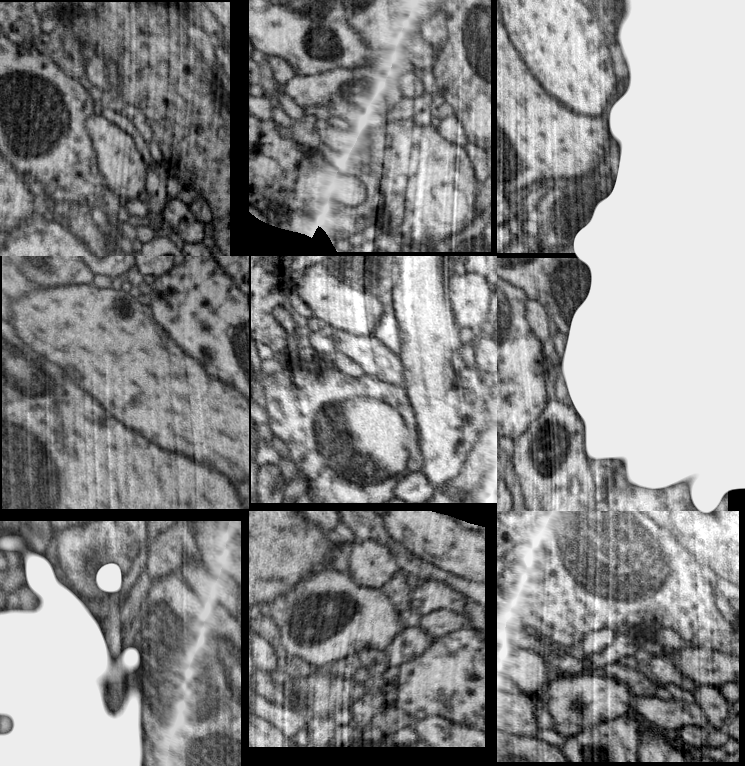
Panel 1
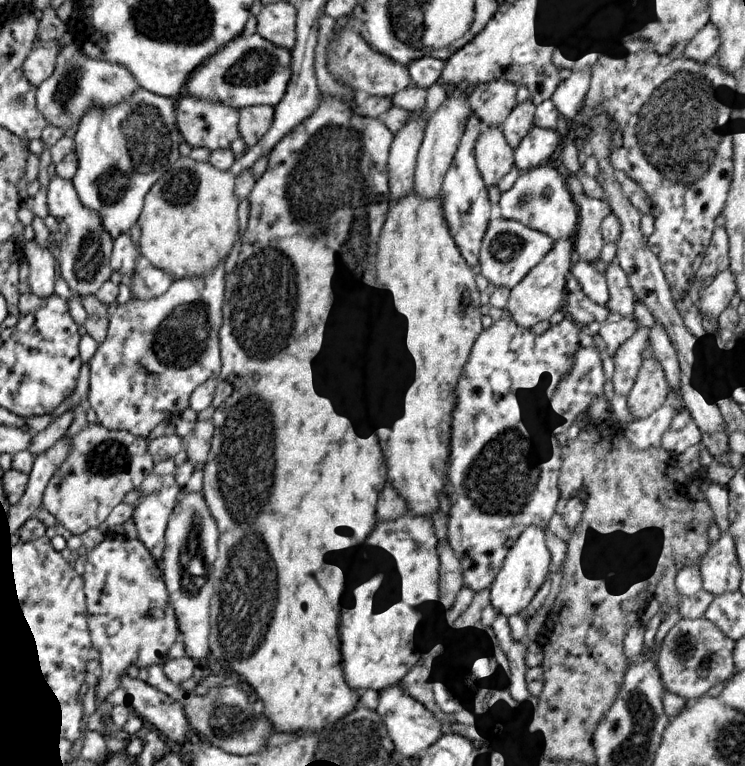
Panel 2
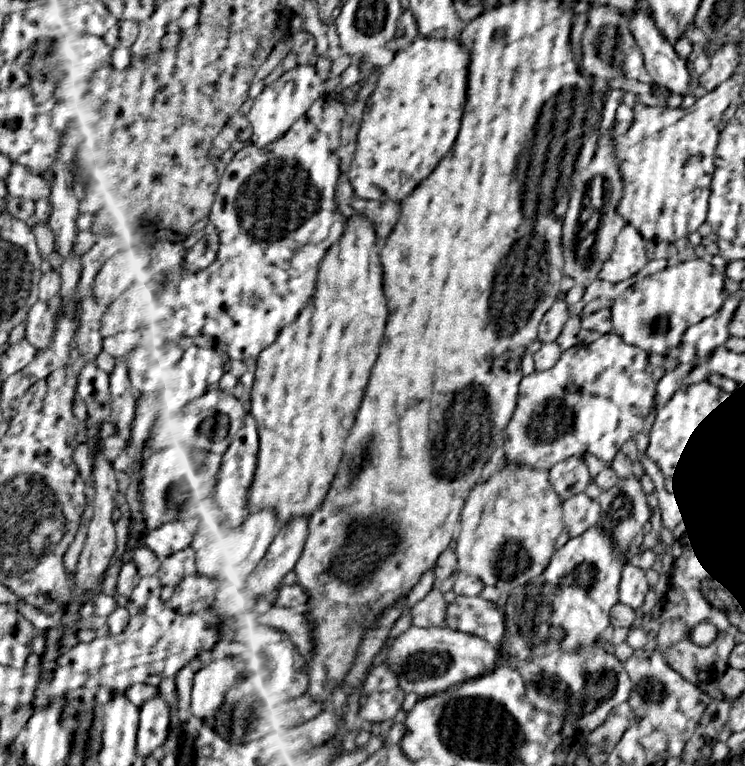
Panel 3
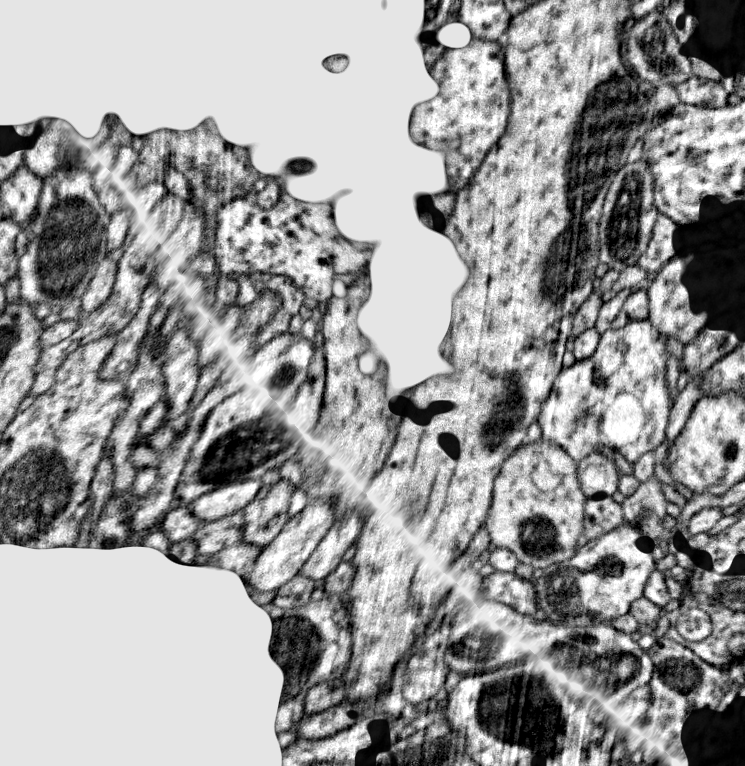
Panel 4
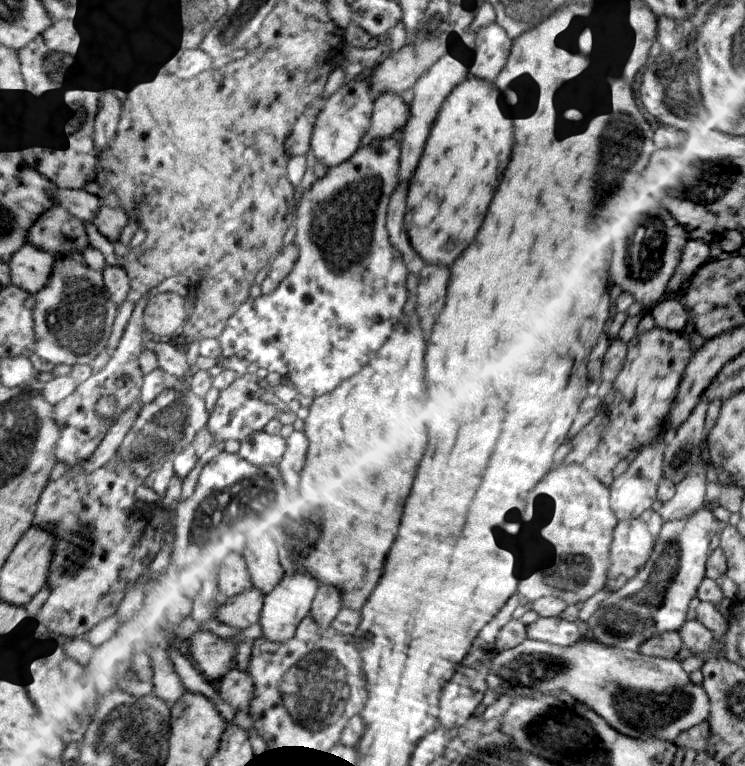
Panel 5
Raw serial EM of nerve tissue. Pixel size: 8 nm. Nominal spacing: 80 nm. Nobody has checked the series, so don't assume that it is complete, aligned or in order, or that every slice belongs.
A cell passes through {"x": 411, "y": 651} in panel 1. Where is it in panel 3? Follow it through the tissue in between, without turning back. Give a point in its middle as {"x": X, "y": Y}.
{"x": 24, "y": 182}

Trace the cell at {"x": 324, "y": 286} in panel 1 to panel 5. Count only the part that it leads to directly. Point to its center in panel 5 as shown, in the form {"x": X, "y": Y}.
{"x": 197, "y": 729}

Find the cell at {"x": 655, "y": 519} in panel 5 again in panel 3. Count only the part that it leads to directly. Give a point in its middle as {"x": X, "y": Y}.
{"x": 579, "y": 513}

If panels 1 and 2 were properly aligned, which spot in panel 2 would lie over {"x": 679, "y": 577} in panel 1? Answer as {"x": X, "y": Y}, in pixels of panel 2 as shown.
{"x": 701, "y": 204}

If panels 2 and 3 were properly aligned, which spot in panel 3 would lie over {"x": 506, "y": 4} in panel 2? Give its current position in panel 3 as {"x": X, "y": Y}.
{"x": 158, "y": 681}

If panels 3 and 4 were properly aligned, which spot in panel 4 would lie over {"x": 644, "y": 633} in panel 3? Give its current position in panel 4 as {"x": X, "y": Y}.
{"x": 666, "y": 625}

